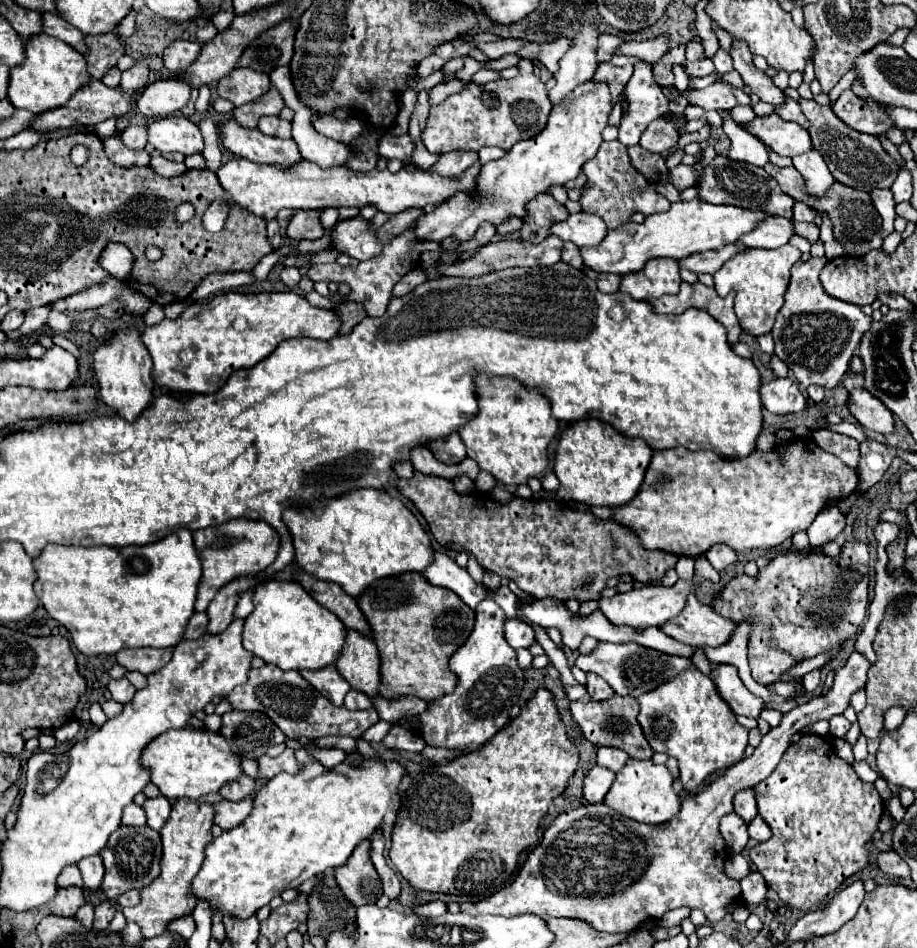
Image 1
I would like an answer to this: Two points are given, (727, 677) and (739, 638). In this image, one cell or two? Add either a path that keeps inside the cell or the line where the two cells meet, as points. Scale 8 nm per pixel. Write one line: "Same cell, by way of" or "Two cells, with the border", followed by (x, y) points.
Two cells, with the border (713, 666), (726, 664), (737, 668), (743, 684), (751, 692), (760, 696), (766, 706)

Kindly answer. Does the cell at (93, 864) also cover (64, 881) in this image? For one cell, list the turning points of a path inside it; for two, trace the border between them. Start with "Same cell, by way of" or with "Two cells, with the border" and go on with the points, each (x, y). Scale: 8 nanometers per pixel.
Two cells, with the border (77, 865), (79, 867), (79, 870), (81, 871), (81, 876), (83, 877), (84, 883), (86, 884), (87, 891)

